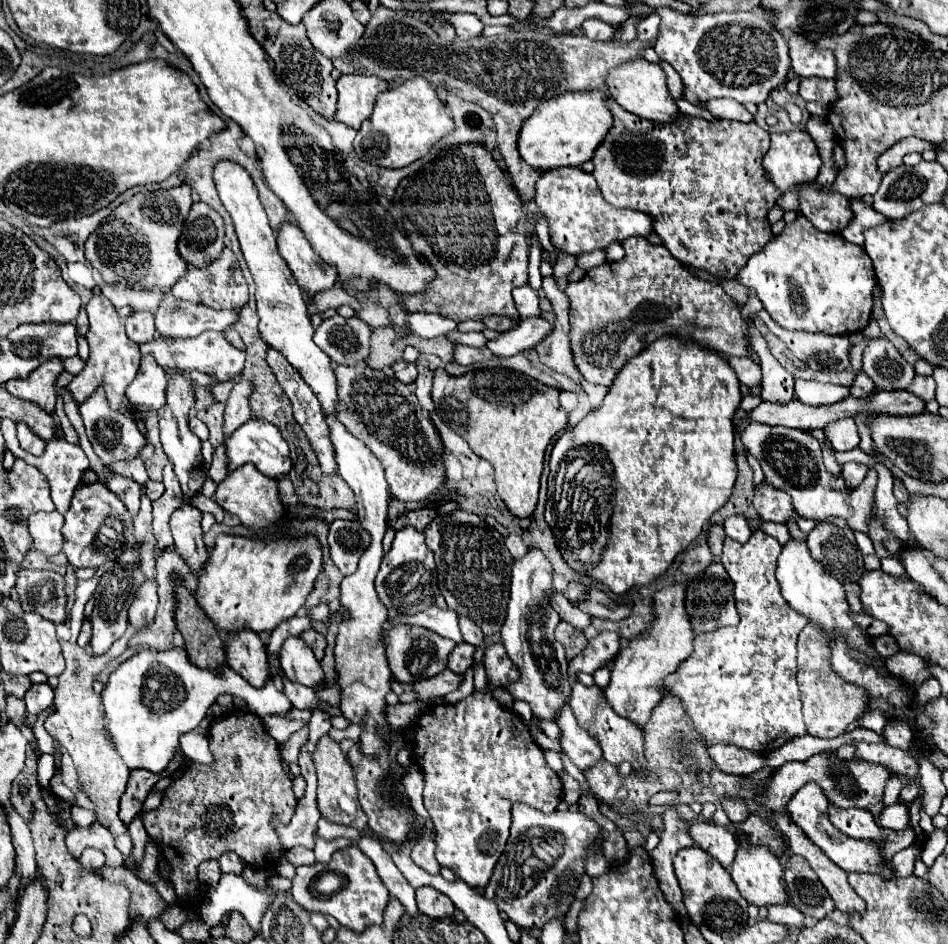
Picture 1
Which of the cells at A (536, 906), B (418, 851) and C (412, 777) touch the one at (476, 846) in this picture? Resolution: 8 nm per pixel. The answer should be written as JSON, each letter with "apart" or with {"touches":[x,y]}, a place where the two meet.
{"A":{"touches":[510,828]},"B":{"touches":[435,843]},"C":{"touches":[423,790]}}

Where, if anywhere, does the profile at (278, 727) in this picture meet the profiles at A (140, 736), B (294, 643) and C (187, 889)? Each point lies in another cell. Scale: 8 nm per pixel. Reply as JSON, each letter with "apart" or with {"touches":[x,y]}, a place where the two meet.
{"A":{"touches":[272,713]},"B":"apart","C":{"touches":[268,732]}}

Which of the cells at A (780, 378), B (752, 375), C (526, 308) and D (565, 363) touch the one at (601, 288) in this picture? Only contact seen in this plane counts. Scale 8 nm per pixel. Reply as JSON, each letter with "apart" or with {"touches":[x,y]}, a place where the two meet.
{"A":{"touches":[748,338]},"B":{"touches":[738,356]},"C":"apart","D":{"touches":[569,339]}}

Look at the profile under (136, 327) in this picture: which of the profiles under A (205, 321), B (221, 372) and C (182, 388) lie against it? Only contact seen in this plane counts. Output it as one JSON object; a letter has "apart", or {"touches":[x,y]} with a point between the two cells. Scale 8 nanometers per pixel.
{"A":{"touches":[154,325]},"B":{"touches":[148,341]},"C":"apart"}

